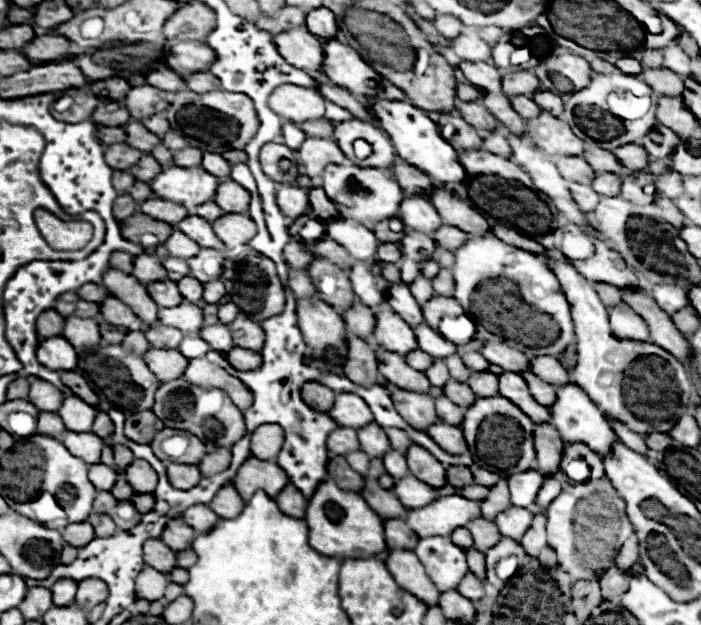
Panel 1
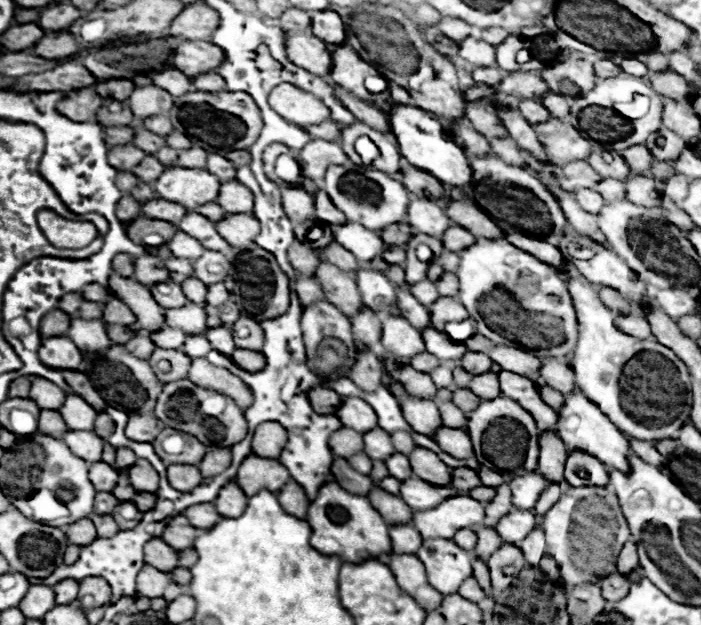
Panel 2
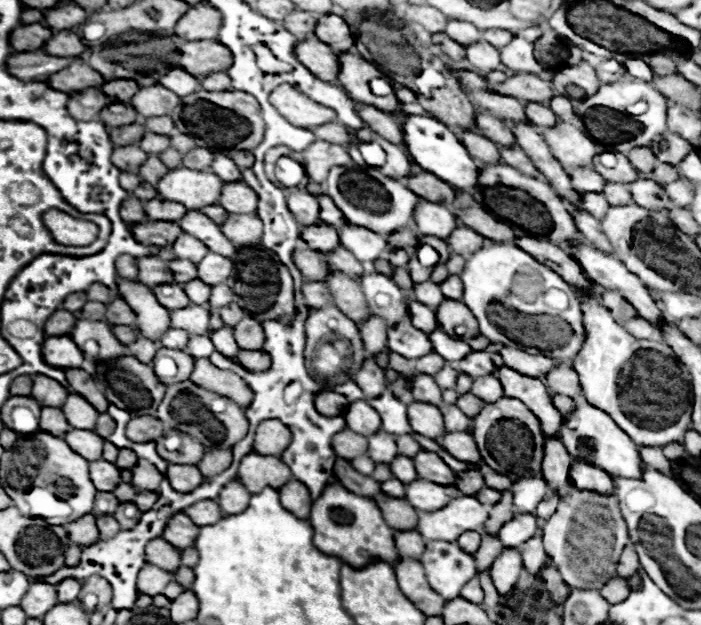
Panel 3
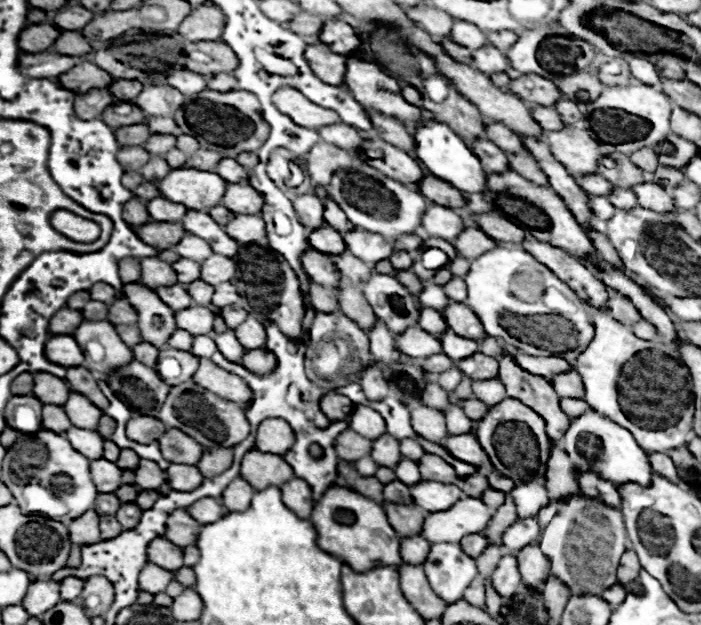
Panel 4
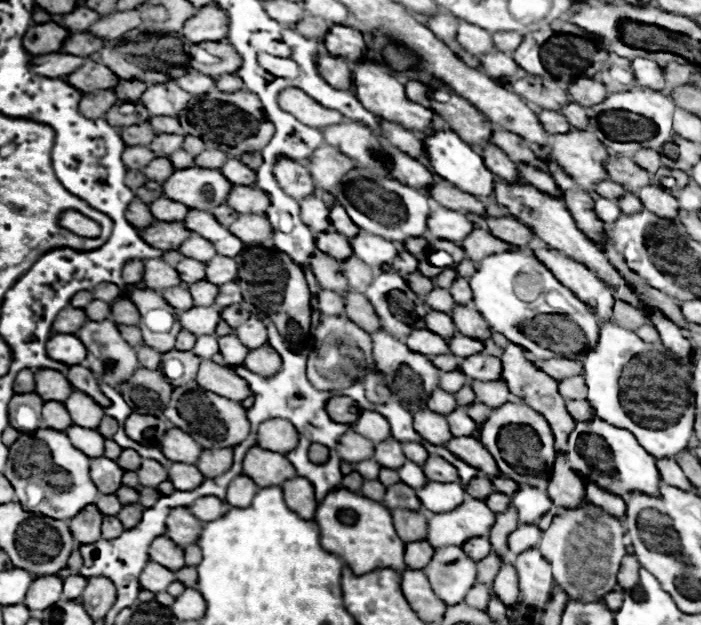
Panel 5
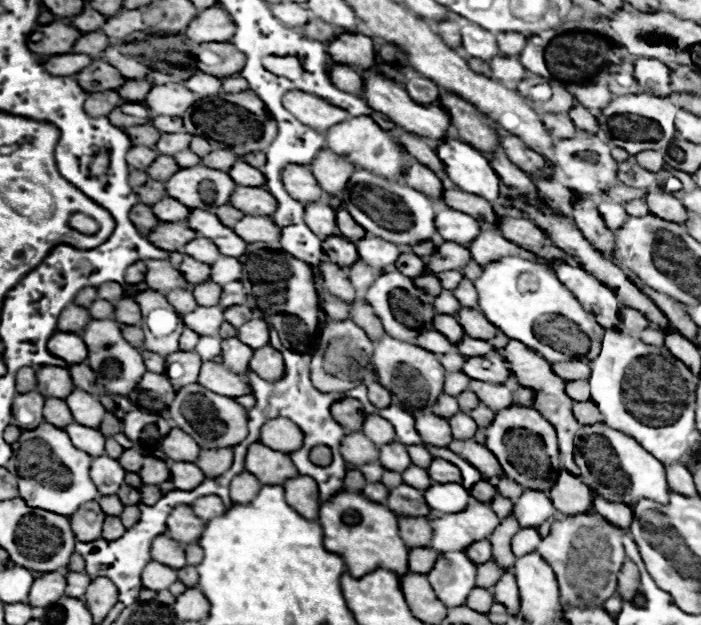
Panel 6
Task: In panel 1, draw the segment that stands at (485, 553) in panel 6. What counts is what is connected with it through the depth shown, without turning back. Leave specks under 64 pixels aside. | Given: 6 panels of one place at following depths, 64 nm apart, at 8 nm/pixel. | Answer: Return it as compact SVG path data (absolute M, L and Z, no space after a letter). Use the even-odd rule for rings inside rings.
M456 528L456 530L450 534L450 538L452 538L452 542L456 542L456 546L464 546L464 548L468 548L468 546L474 544L472 534L470 534L468 528Z

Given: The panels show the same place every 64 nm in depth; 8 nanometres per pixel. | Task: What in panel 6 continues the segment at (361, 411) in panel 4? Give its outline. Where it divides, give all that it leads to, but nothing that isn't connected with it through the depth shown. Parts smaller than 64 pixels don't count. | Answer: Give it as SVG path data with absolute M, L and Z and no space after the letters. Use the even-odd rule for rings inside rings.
M366 414L364 416L362 432L368 434L368 438L372 438L372 442L376 442L376 446L384 446L384 444L396 440L392 424L378 414Z

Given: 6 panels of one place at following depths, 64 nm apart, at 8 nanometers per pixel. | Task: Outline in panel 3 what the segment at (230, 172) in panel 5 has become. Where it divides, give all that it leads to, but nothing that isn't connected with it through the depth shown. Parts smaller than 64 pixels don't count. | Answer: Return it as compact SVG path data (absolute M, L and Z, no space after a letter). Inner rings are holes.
M216 154L214 160L212 160L212 172L224 180L224 182L238 182L242 176L240 176L240 168L228 158L228 156L222 156L222 154Z

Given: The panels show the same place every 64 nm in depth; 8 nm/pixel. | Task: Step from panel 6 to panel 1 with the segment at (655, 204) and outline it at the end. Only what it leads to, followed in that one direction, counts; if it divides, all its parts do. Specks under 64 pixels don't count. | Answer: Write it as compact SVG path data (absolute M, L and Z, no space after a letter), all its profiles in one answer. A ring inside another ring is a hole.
M634 172L622 180L622 198L628 198L630 202L650 204L654 200L654 182L648 174Z

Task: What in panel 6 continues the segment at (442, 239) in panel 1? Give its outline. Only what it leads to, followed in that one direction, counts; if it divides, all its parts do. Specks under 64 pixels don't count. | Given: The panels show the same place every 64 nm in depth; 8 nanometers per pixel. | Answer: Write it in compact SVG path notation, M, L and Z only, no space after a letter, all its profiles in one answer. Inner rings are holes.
M496 228L482 230L466 248L470 250L472 260L480 266L484 266L484 262L490 262L492 258L502 258L508 254L520 254L522 258L536 258L532 252L526 252L524 248L502 238Z

